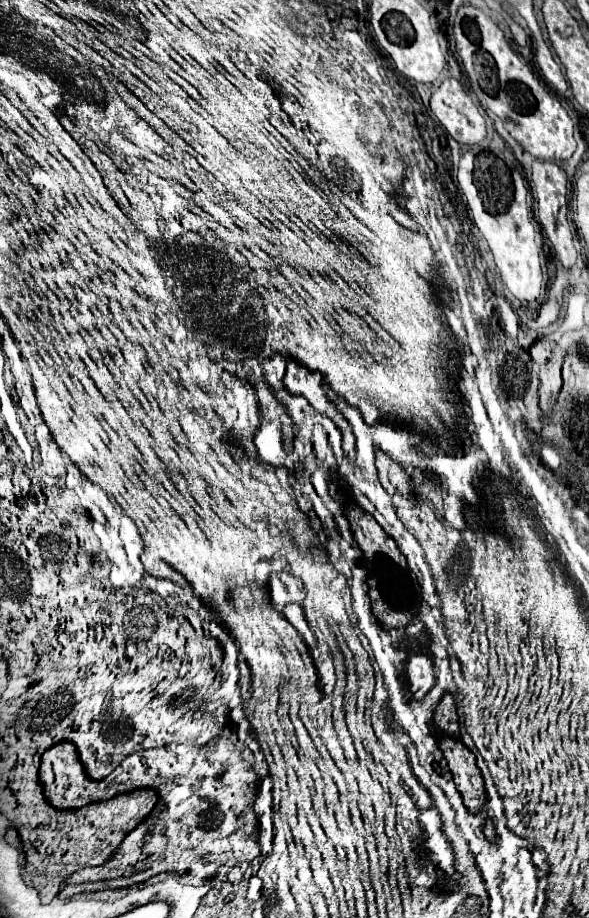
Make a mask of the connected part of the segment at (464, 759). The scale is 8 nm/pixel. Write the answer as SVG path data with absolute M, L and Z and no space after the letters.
M452 737L440 739L438 745L448 761L448 767L454 775L456 789L460 791L466 809L470 813L482 811L486 805L486 789L472 751L460 739L452 739Z

